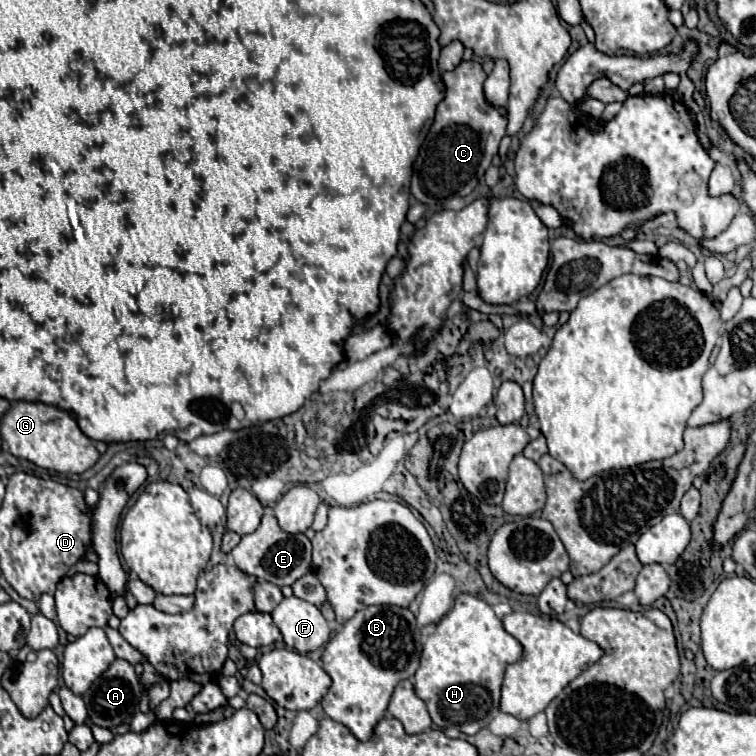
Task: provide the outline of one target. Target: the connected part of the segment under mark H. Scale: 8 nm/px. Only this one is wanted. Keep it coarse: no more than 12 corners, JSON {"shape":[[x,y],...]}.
{"shape":[[461,593],[423,647],[415,693],[437,727],[499,713],[521,643]]}

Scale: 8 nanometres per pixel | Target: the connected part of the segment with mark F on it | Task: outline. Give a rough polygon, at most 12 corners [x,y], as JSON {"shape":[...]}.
{"shape":[[297,597],[271,611],[285,645],[311,653],[329,641],[321,611]]}

